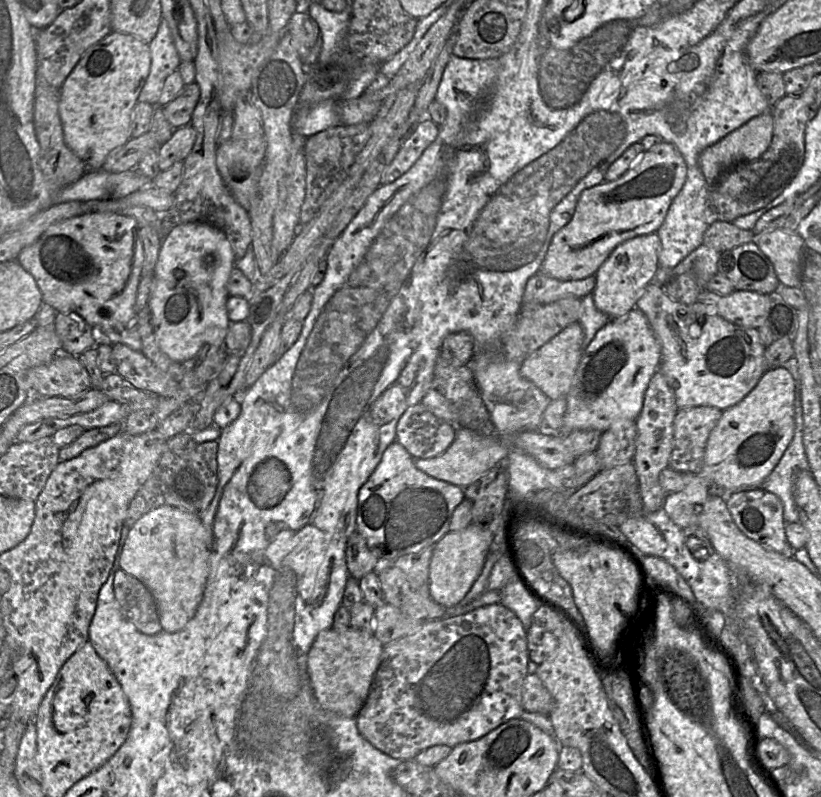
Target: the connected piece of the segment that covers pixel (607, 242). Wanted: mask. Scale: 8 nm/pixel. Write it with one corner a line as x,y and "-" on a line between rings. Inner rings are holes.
660,141
643,151
618,179
585,189
579,196
571,221
553,236
540,272
562,281
595,275
619,244
657,232
686,175
687,166
678,149
671,143

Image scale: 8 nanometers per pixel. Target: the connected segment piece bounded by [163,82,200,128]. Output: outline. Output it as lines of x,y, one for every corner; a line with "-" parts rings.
197,83
185,85
176,99
163,107
164,115
172,127
190,124
193,111
200,98

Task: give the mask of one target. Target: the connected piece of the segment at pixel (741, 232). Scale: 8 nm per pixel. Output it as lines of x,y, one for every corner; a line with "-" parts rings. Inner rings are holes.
715,221
705,231
703,243
719,252
755,241
752,230
737,228
731,222

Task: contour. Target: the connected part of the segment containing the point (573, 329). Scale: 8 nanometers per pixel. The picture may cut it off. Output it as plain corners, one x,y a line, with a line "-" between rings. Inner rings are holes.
579,322
570,324
525,359
520,367
521,376
535,384
550,400
565,397
583,354
583,338
581,324

